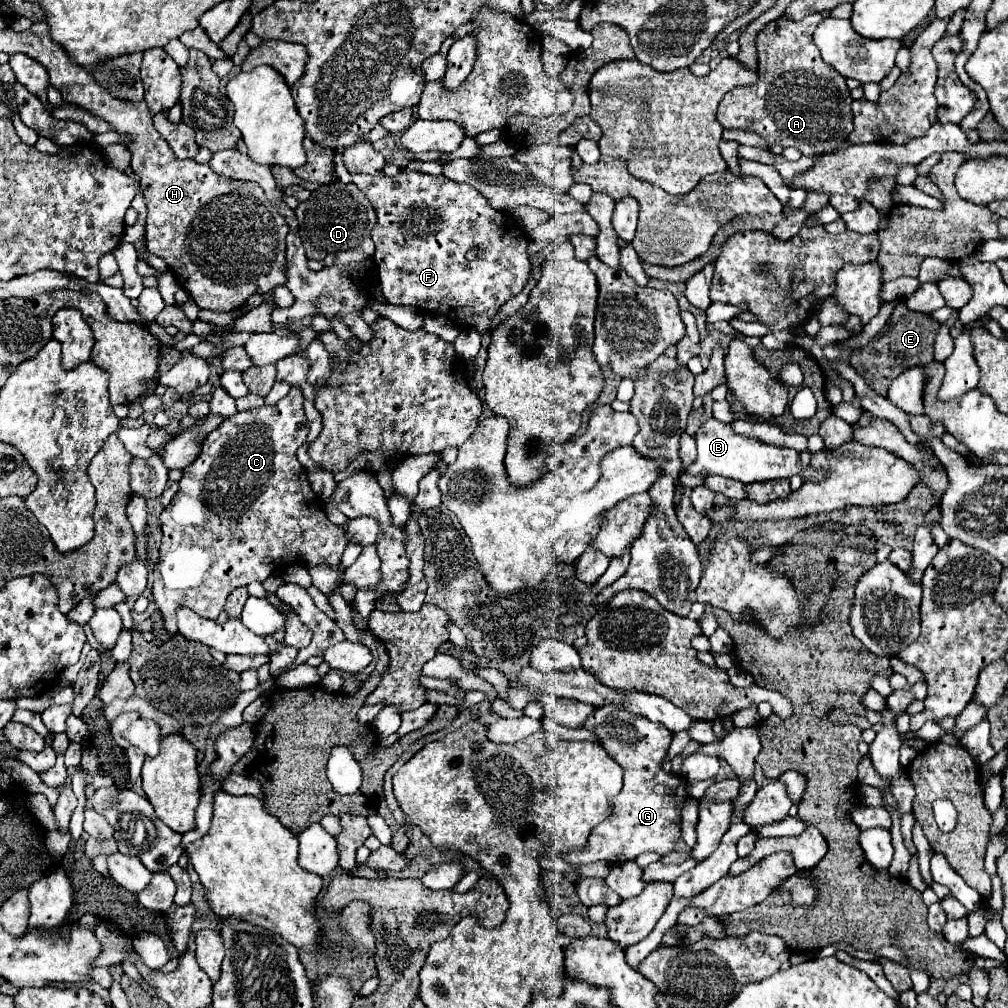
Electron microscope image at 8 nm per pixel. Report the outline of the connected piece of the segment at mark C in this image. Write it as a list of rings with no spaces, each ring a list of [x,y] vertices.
[[[292,387],[276,405],[264,405],[224,419],[220,427],[204,439],[198,459],[184,469],[178,493],[160,515],[164,537],[152,585],[164,629],[170,635],[176,631],[176,609],[180,605],[190,607],[206,619],[216,619],[224,609],[228,593],[250,581],[264,581],[282,561],[300,561],[306,567],[320,563],[330,567],[340,565],[340,557],[348,545],[346,531],[326,517],[322,499],[312,491],[296,459],[296,449],[308,435],[308,419],[302,401],[302,391]]]

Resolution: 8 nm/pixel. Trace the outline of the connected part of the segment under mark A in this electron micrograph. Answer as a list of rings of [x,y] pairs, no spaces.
[[[812,13],[804,17],[802,21],[792,21],[786,17],[780,17],[772,23],[768,23],[758,39],[756,39],[756,49],[758,49],[758,75],[760,81],[752,87],[736,87],[730,91],[720,107],[718,107],[718,123],[724,129],[740,129],[740,131],[750,131],[766,139],[766,143],[772,145],[782,145],[782,147],[796,147],[802,155],[812,157],[812,155],[822,155],[836,151],[844,145],[848,135],[852,133],[852,97],[846,87],[846,79],[828,63],[822,61],[818,47],[812,41],[812,33],[822,21],[820,13]]]

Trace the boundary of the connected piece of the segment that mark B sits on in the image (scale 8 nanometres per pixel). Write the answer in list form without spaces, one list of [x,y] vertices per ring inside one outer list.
[[[706,419],[702,421],[698,433],[696,433],[696,447],[698,447],[698,457],[692,465],[686,467],[688,475],[720,475],[720,477],[730,477],[738,479],[742,483],[756,483],[756,481],[770,481],[770,479],[786,479],[796,473],[802,473],[806,481],[816,481],[822,477],[820,471],[814,471],[812,467],[804,469],[798,461],[798,451],[796,449],[786,449],[786,447],[774,447],[760,443],[750,437],[736,435],[730,425],[720,423],[718,419]]]

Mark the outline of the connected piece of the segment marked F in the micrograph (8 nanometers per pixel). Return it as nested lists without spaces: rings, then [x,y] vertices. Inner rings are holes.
[[[404,171],[396,177],[386,175],[352,175],[352,183],[366,193],[376,209],[378,223],[372,231],[372,241],[376,245],[374,263],[378,265],[378,281],[382,293],[390,305],[410,305],[420,311],[440,313],[462,325],[462,309],[466,325],[476,325],[480,333],[486,333],[490,319],[496,311],[512,297],[522,293],[530,277],[530,261],[526,257],[528,237],[522,225],[508,213],[496,211],[490,203],[474,189],[464,183],[454,183],[444,175],[426,175],[420,171]],[[478,247],[478,259],[466,259],[466,251]]]

